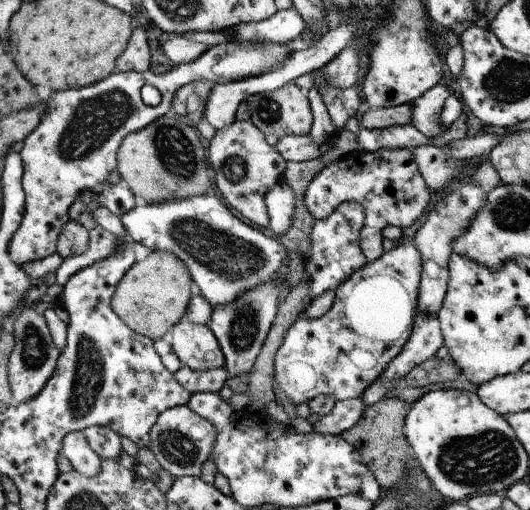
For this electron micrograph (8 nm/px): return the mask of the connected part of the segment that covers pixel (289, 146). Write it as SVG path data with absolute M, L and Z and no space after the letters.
M316 88L306 95L310 99L311 111L314 113L314 126L308 135L288 135L279 139L276 151L288 163L304 162L323 157L339 141L341 129L332 122L326 105Z

